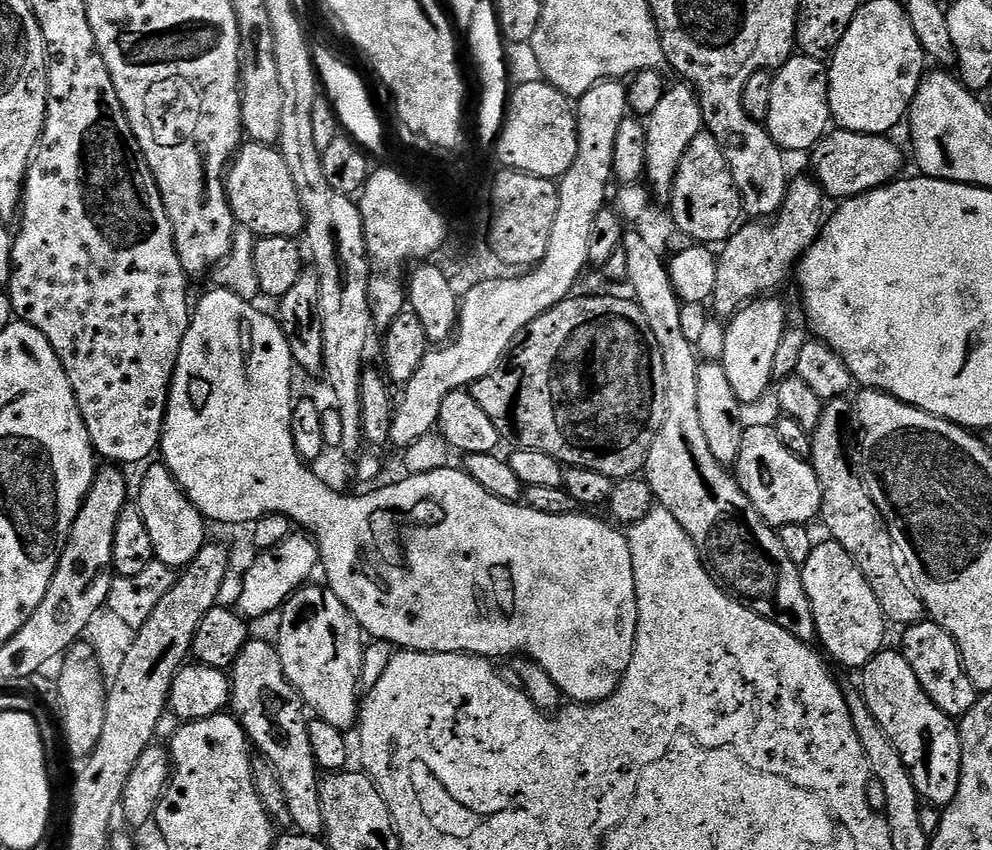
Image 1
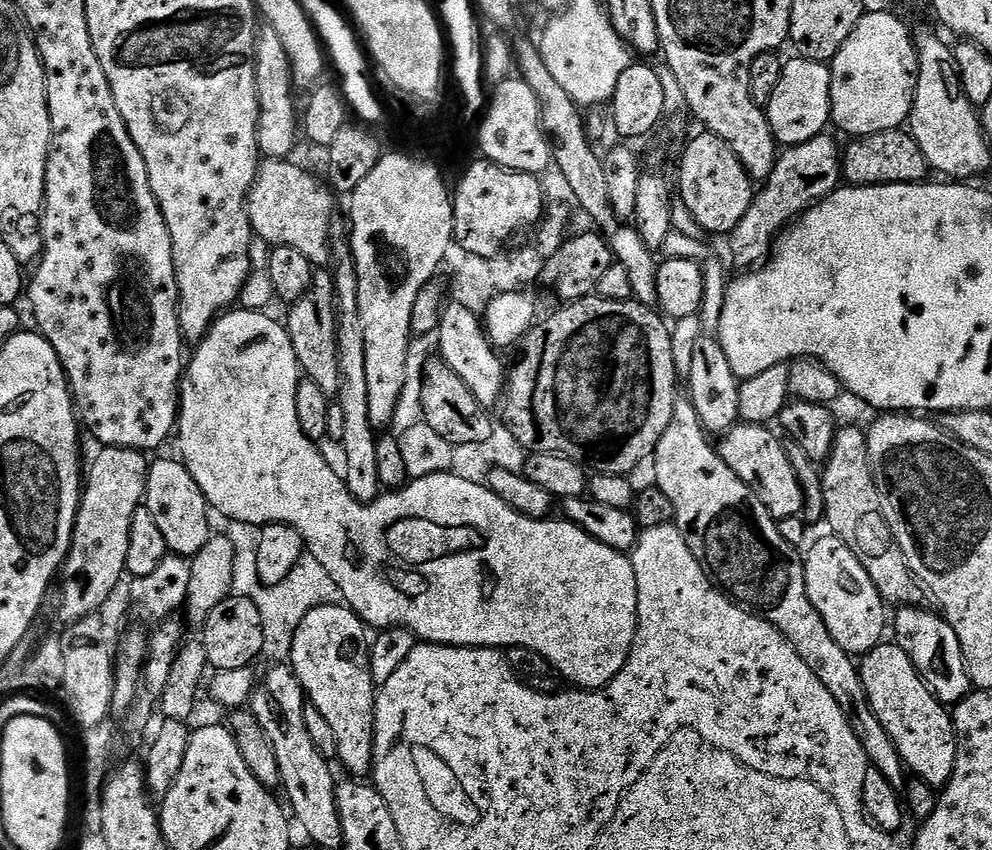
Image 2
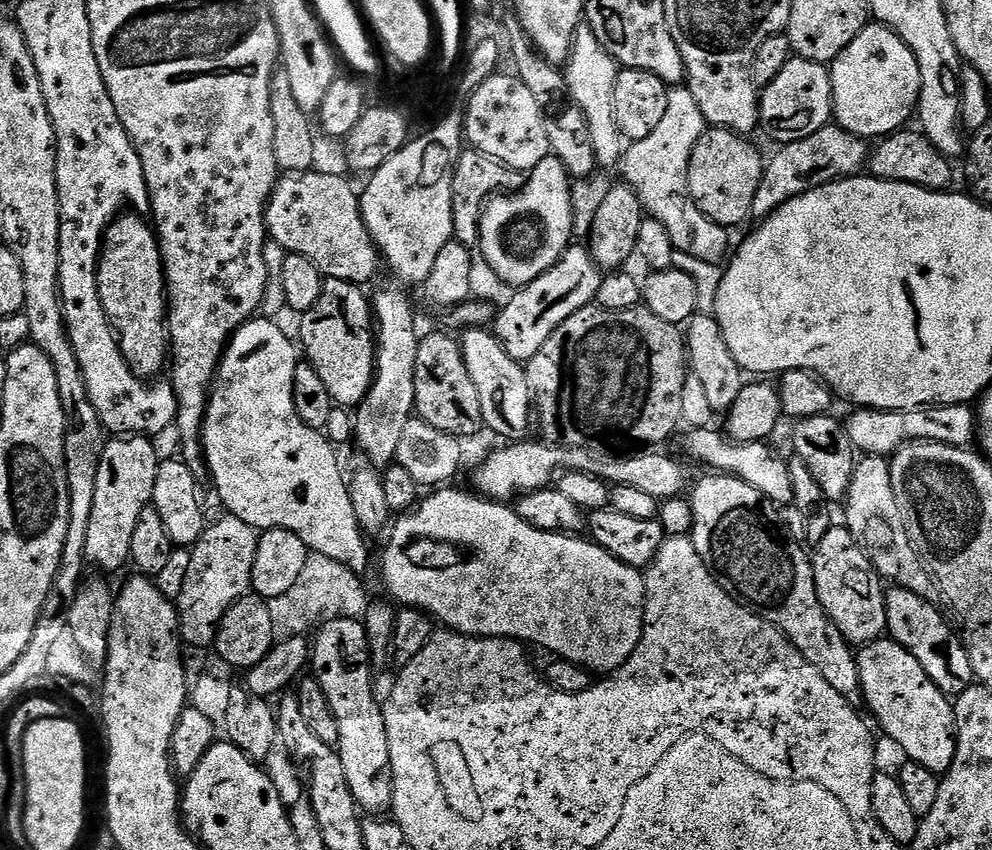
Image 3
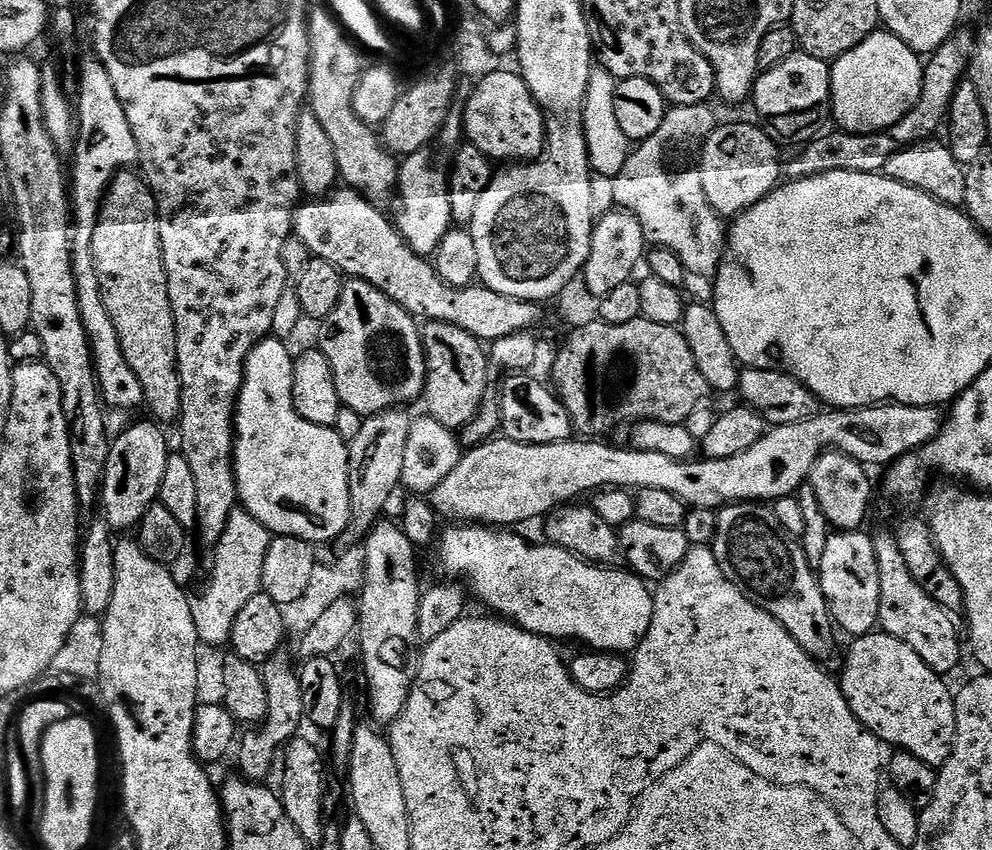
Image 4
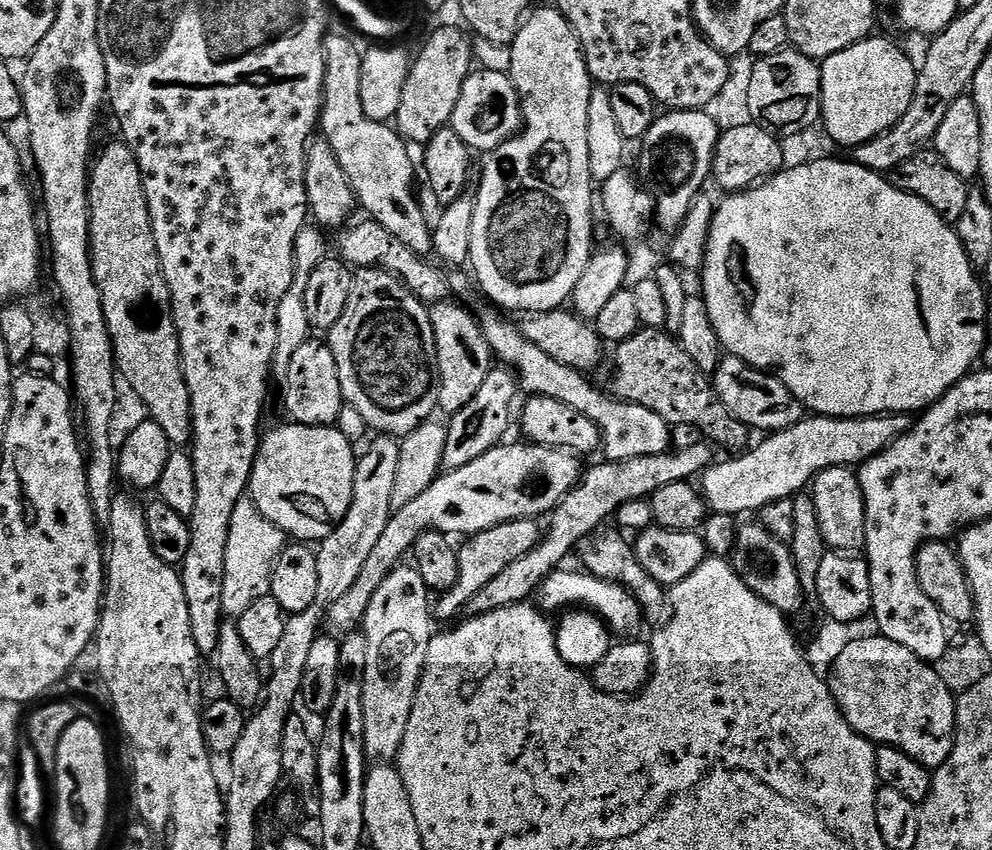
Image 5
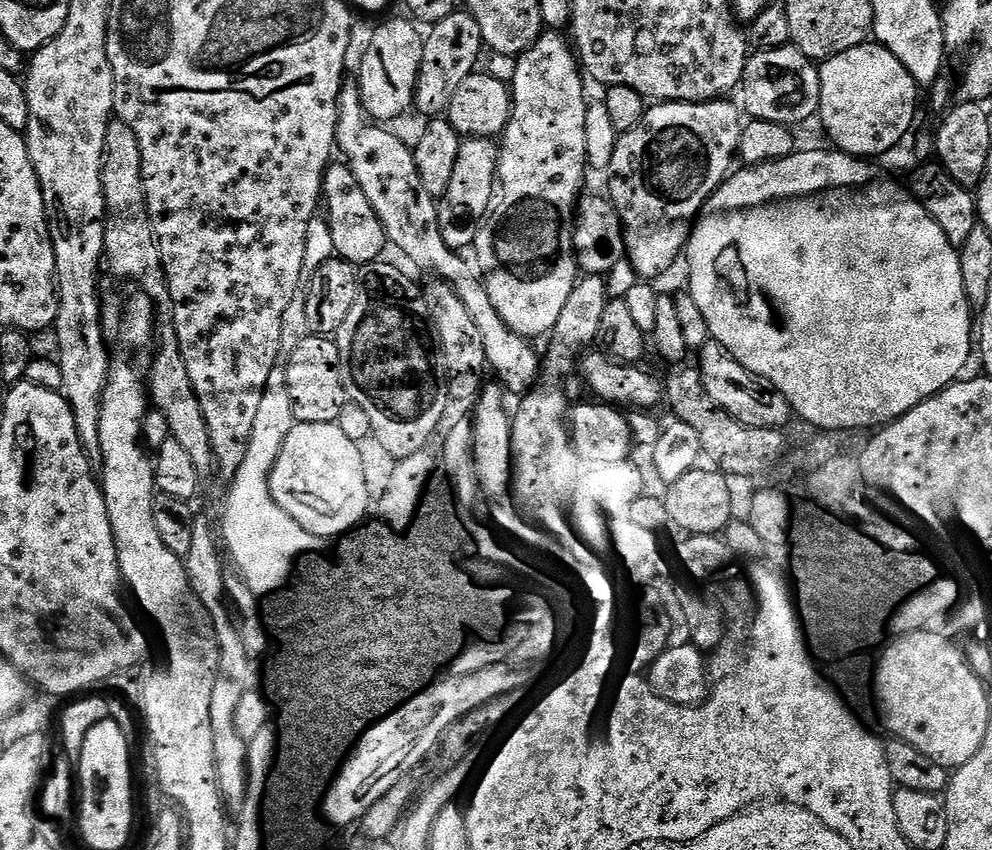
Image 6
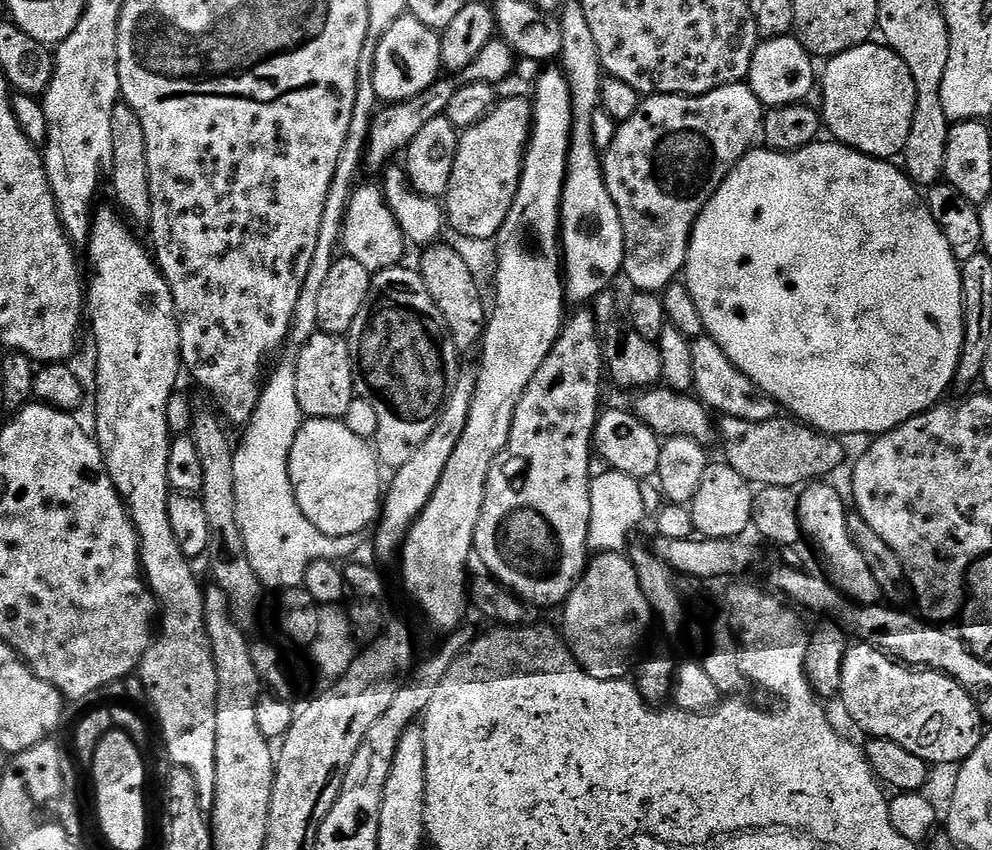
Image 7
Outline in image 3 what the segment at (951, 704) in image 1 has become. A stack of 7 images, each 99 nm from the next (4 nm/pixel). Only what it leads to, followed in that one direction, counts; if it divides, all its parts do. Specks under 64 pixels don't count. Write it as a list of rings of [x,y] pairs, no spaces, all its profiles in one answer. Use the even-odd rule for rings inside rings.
[[[893,587],[888,595],[885,595],[884,605],[886,606],[886,614],[883,616],[886,623],[886,632],[891,639],[907,650],[910,654],[914,654],[918,658],[918,662],[924,665],[928,672],[930,682],[934,682],[943,691],[944,695],[949,698],[961,696],[967,688],[973,683],[974,677],[972,667],[970,666],[970,658],[968,651],[964,648],[963,639],[944,621],[942,613],[936,609],[937,605],[931,600],[924,600],[918,594],[914,594],[905,588]]]

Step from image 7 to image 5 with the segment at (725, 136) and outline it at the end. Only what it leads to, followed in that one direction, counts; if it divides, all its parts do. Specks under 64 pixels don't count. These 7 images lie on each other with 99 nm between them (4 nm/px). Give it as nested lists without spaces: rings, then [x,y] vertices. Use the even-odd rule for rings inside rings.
[[[668,110],[657,115],[654,126],[644,136],[640,148],[638,176],[655,197],[655,223],[669,234],[686,220],[696,197],[705,191],[704,183],[712,176],[712,163],[722,129],[704,110],[681,112]]]

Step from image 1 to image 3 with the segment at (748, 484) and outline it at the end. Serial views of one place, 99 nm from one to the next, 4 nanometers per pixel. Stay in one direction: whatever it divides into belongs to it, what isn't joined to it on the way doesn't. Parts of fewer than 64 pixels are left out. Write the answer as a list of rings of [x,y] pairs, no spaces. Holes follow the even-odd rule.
[[[715,427],[693,428],[685,431],[684,448],[702,464],[709,464],[709,469],[720,474],[739,476],[754,490],[762,490],[773,504],[777,506],[788,506],[792,504],[792,483],[790,482],[790,470],[788,460],[780,457],[774,449],[768,448],[767,443],[739,444],[734,442],[723,431],[716,432]]]

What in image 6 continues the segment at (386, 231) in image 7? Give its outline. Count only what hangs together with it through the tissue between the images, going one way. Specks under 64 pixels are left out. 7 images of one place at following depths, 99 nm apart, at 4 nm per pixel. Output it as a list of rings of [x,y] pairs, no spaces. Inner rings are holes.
[[[333,162],[324,171],[322,204],[325,209],[328,207],[326,219],[339,259],[348,260],[357,266],[367,266],[377,263],[383,257],[380,255],[383,254],[384,248],[389,247],[388,235],[378,214],[374,212],[374,206],[370,204],[370,198],[366,198],[362,186],[358,186],[358,178],[354,178],[347,163]]]

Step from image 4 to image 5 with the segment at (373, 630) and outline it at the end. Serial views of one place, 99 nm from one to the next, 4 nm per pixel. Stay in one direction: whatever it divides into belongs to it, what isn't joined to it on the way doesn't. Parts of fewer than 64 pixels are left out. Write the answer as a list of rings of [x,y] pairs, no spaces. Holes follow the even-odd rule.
[[[404,562],[374,590],[374,598],[370,598],[362,625],[368,640],[366,678],[362,678],[362,726],[364,750],[369,761],[395,761],[406,738],[406,726],[410,726],[410,714],[424,672],[426,650],[430,650],[434,635],[434,608],[430,602],[428,605],[428,596],[430,589],[418,568]]]

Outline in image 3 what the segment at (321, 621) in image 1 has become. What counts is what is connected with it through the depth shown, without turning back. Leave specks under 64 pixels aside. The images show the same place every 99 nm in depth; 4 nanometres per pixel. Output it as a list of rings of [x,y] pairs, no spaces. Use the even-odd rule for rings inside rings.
[[[329,619],[316,633],[318,633],[316,640],[314,636],[312,644],[310,672],[326,690],[326,700],[334,710],[334,718],[338,718],[338,751],[342,758],[342,770],[346,770],[350,794],[354,794],[357,808],[365,813],[387,813],[392,807],[390,742],[386,738],[386,722],[381,701],[379,699],[376,701],[376,692],[372,689],[372,663],[374,663],[372,642],[359,619]]]

